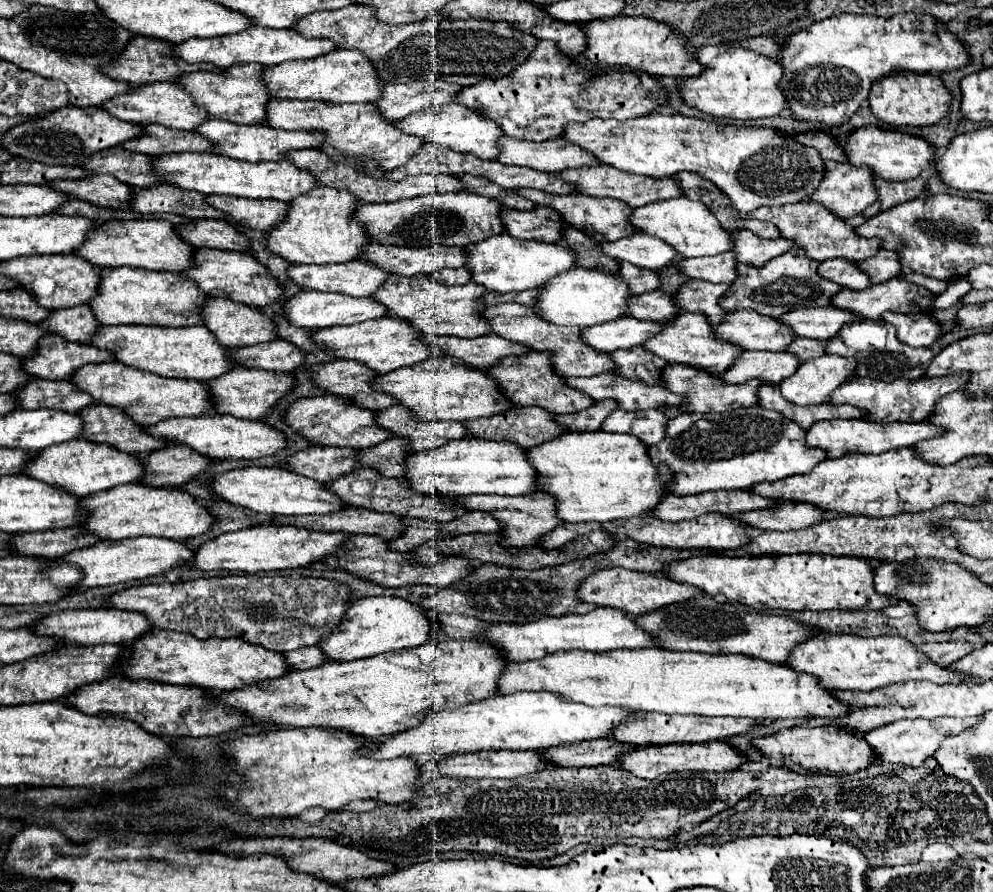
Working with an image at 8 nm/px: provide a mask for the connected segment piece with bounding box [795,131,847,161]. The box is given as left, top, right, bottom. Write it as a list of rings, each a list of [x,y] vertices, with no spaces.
[[[805,131],[805,133],[797,133],[795,139],[803,145],[815,147],[819,149],[823,159],[831,159],[831,161],[847,161],[843,149],[837,145],[837,137],[825,133],[825,131]]]

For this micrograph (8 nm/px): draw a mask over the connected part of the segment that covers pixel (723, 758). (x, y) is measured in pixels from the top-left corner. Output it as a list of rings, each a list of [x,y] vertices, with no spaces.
[[[707,741],[707,743],[671,743],[671,745],[647,745],[639,747],[633,753],[627,753],[619,759],[619,767],[631,771],[641,779],[657,779],[663,773],[673,771],[709,771],[709,773],[725,773],[725,771],[739,771],[747,761],[739,749],[725,741]]]

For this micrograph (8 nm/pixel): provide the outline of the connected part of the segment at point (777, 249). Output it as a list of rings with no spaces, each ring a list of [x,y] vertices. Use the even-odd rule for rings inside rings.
[[[747,229],[733,231],[733,237],[735,237],[733,251],[737,253],[737,261],[749,263],[755,267],[761,267],[773,257],[793,249],[793,245],[789,245],[789,241],[781,241],[781,237],[769,241],[769,239],[757,237],[755,233],[749,233]]]

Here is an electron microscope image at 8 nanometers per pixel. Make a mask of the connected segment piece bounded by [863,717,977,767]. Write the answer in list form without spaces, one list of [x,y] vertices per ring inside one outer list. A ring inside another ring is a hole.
[[[937,717],[937,719],[901,719],[883,727],[877,727],[869,733],[865,733],[865,741],[877,751],[881,763],[903,763],[911,767],[919,767],[927,757],[933,757],[933,753],[939,749],[939,745],[945,741],[945,737],[955,737],[957,733],[971,729],[977,725],[977,719],[955,719],[955,717]]]

